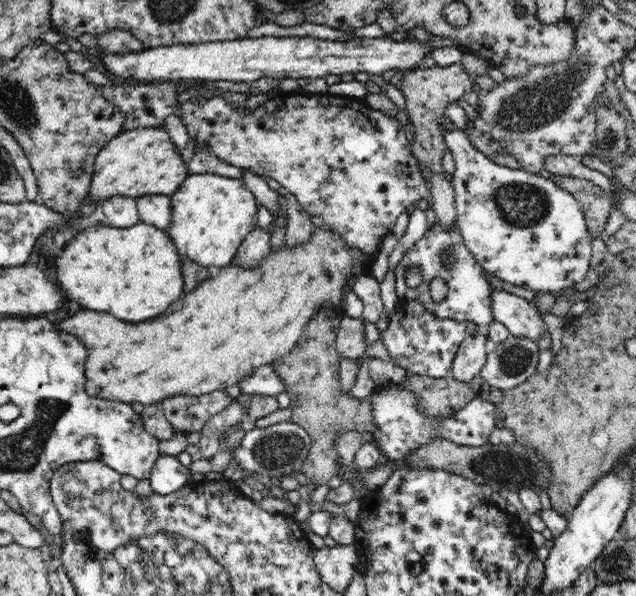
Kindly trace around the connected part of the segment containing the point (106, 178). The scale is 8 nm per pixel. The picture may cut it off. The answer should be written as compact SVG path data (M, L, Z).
M132 129L109 139L98 151L93 163L90 191L83 203L102 203L114 197L146 197L146 195L171 196L182 186L186 174L180 156L174 152L170 136L165 129Z

